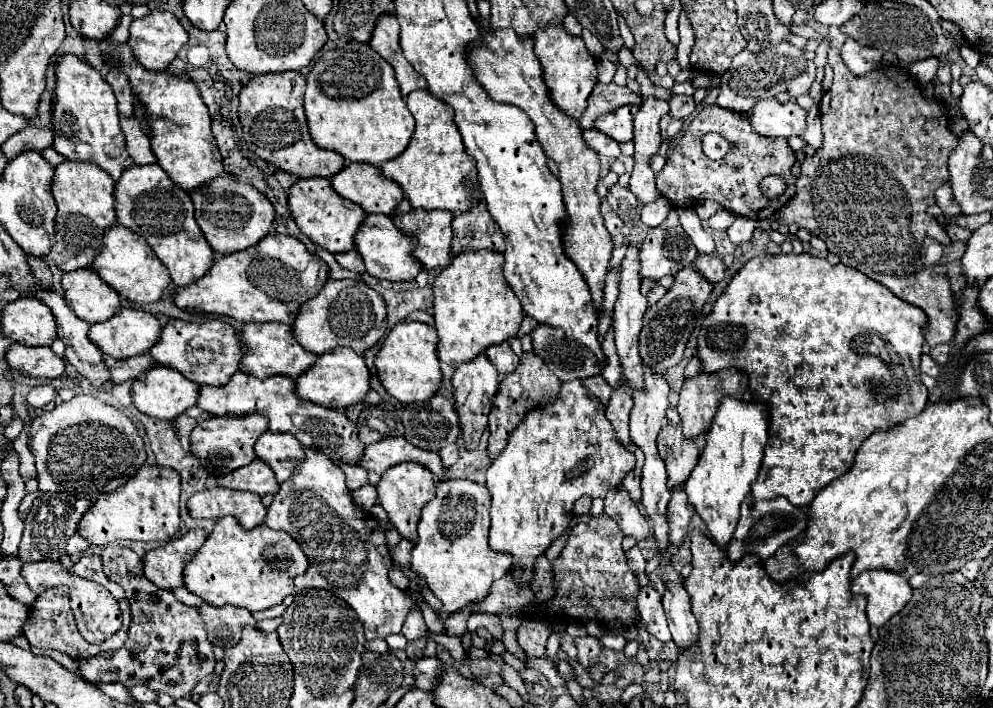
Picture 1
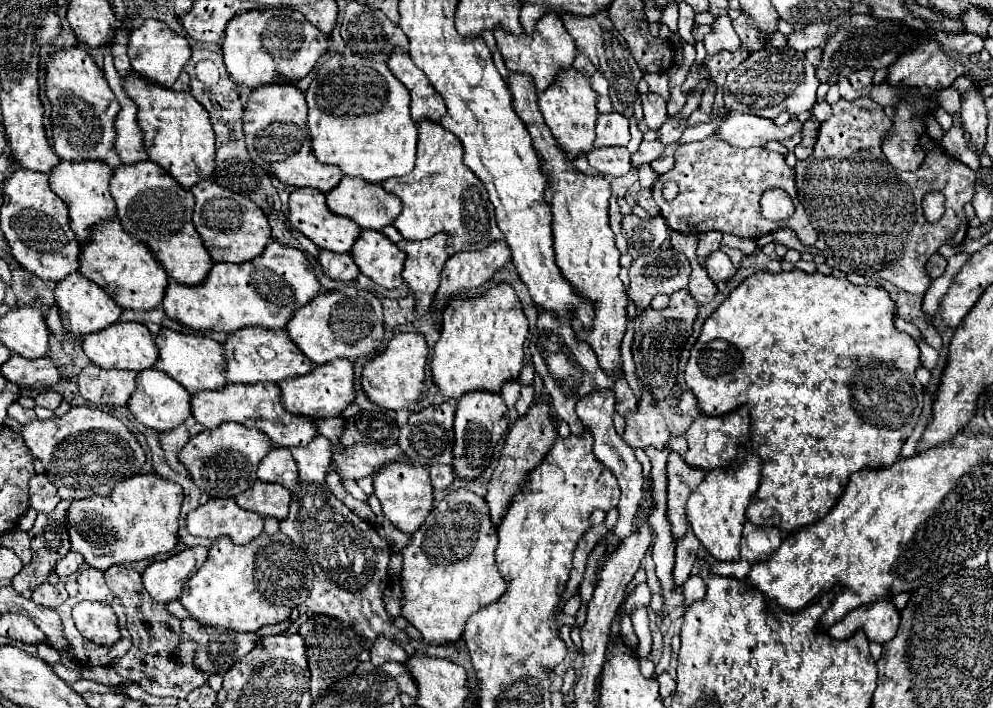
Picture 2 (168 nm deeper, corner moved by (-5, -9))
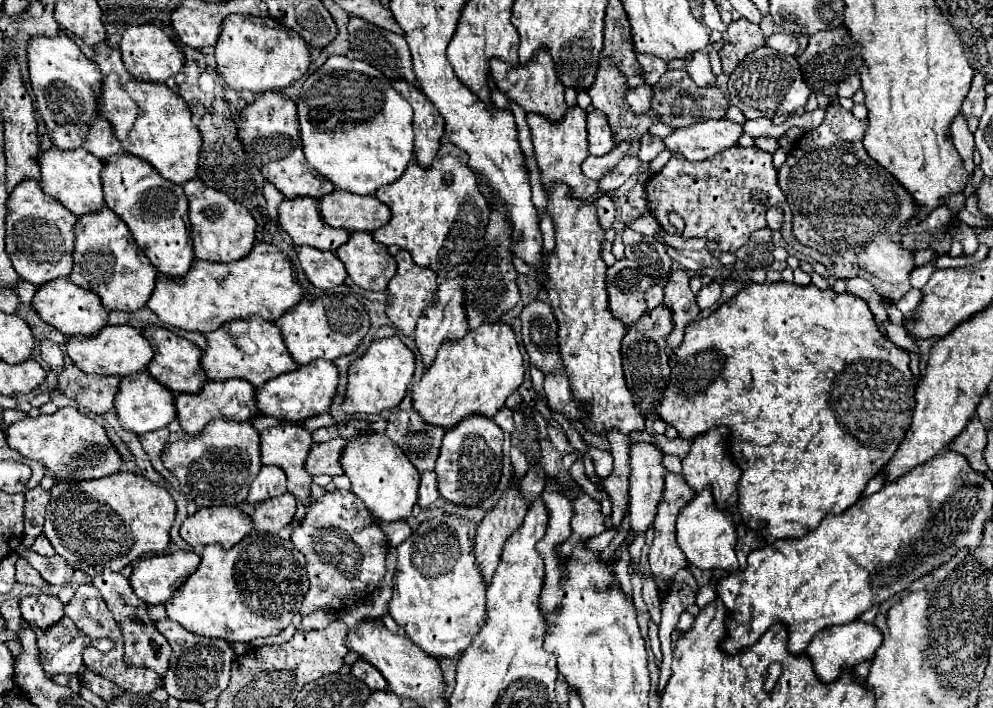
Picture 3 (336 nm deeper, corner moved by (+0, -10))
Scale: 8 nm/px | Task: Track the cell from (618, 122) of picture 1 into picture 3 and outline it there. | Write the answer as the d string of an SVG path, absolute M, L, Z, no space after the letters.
M600 110L588 112L586 130L588 130L588 146L590 146L592 156L604 156L606 152L614 148L612 134L608 134L606 116Z

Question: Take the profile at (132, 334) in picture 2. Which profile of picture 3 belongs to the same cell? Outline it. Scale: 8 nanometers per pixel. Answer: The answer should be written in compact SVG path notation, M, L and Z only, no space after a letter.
M104 326L94 336L72 336L66 342L66 352L72 362L86 374L114 374L114 376L128 376L144 370L148 360L152 360L152 346L144 340L144 336L134 330L132 326Z

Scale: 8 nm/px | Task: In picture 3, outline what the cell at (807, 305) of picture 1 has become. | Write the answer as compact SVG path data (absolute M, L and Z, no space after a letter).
M750 284L742 292L738 292L732 300L724 302L714 314L702 320L694 320L688 324L684 332L684 340L678 348L672 350L674 364L670 358L670 380L664 392L664 398L656 406L656 414L666 424L674 426L678 430L678 436L684 440L694 440L700 434L706 434L712 426L726 426L730 430L728 436L728 454L742 470L740 482L738 482L738 508L742 512L742 520L748 528L756 530L764 536L768 544L776 540L786 538L802 538L808 532L816 530L824 516L828 514L842 514L848 510L856 500L860 500L862 490L866 488L868 480L874 478L894 456L900 442L904 440L910 422L912 422L912 410L916 406L914 400L914 380L912 372L908 368L908 352L898 348L894 342L890 342L874 324L874 316L864 300L858 296L852 296L848 292L834 292L818 290L816 286L796 286L796 284Z

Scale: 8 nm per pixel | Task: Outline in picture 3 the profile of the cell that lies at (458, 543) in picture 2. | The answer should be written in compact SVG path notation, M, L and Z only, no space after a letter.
M440 516L440 518L434 518L434 520L428 520L428 522L422 522L418 526L416 532L410 534L408 540L404 540L400 546L398 546L398 564L396 564L396 586L394 586L394 596L392 596L392 602L390 602L390 616L394 618L394 622L408 634L408 638L412 642L416 642L428 656L434 656L434 658L454 658L458 654L462 654L468 644L472 642L472 638L476 636L476 632L480 630L480 626L484 624L484 616L486 616L486 584L480 576L480 570L476 568L476 556L474 556L474 534L476 534L476 526L470 522L470 520L462 520L462 518L456 518L456 516Z

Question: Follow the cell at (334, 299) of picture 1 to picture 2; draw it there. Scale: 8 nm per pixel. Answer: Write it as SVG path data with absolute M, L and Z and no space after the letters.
M353 285L337 291L323 291L289 319L287 333L315 365L339 357L355 361L363 355L375 353L385 337L381 299L371 291L355 289Z

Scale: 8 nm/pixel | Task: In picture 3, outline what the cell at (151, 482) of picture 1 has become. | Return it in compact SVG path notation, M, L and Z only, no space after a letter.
M118 472L100 480L82 482L56 482L50 488L50 502L46 506L42 534L50 540L56 554L66 558L74 570L82 570L90 578L104 570L120 572L144 554L162 554L170 544L170 528L176 516L176 504L168 490L152 484L140 474Z

